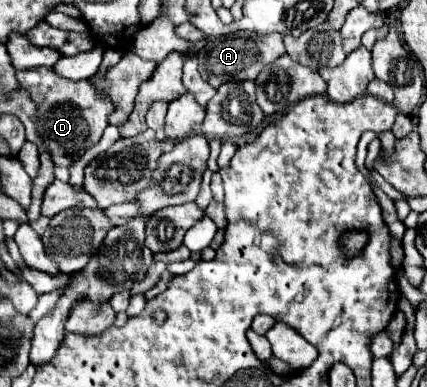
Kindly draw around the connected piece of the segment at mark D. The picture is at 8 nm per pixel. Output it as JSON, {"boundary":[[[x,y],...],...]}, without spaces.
{"boundary":[[[50,68],[22,70],[16,74],[16,78],[20,86],[24,86],[24,90],[32,96],[32,100],[40,104],[40,112],[36,114],[36,130],[40,132],[40,138],[52,156],[54,178],[66,182],[70,166],[100,140],[114,106],[108,98],[98,98],[88,80],[66,80],[56,76],[56,72]]]}

